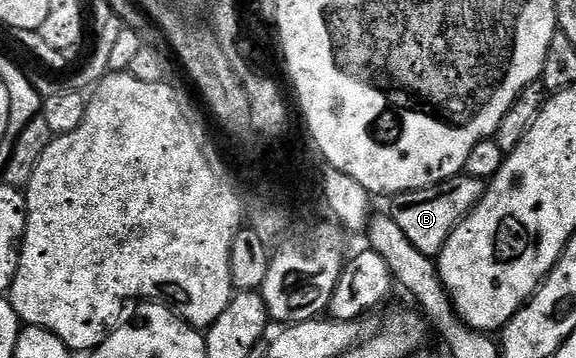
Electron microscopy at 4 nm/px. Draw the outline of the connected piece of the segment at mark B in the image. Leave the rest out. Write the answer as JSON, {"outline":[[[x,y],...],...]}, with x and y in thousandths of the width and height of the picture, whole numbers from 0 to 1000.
{"outline":[[[799,486],[743,525],[693,539],[677,561],[675,601],[689,631],[696,631],[696,654],[703,654],[731,709],[755,721],[773,687],[780,654],[825,584],[840,522],[840,506]]]}

